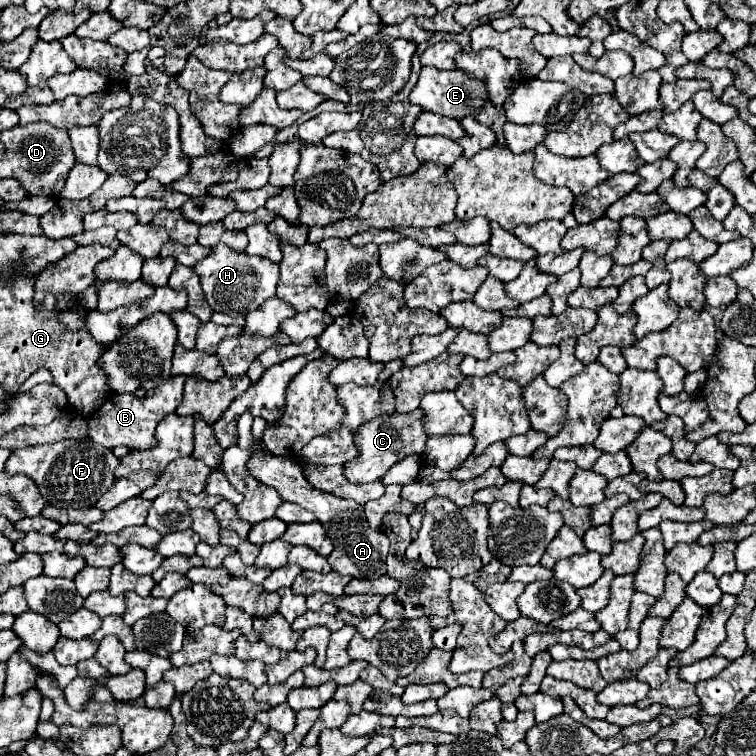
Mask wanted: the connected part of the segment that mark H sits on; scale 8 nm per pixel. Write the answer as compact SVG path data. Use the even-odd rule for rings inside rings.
M226 246L212 248L212 252L194 266L194 272L200 276L202 290L210 308L228 316L246 316L248 312L256 310L256 306L262 306L268 298L276 294L278 264L262 256L232 252Z

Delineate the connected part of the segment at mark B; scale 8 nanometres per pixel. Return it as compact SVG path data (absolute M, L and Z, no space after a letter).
M184 376L170 378L168 382L162 382L156 390L150 390L144 398L138 398L134 394L112 394L90 418L88 418L88 436L106 446L128 446L130 450L144 450L152 446L154 430L158 422L176 412L176 408L182 404L182 388L184 388Z

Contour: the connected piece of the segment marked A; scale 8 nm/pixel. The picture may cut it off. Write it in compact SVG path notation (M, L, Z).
M266 454L260 458L250 458L248 470L262 484L274 486L284 502L296 502L298 506L310 510L316 516L316 520L326 528L328 538L332 538L332 544L334 544L334 550L328 556L328 562L334 572L350 574L360 580L376 580L382 574L386 574L386 556L388 556L388 548L390 548L390 538L382 530L370 528L370 524L364 518L362 504L312 488L312 484L304 478L302 466L286 456Z

